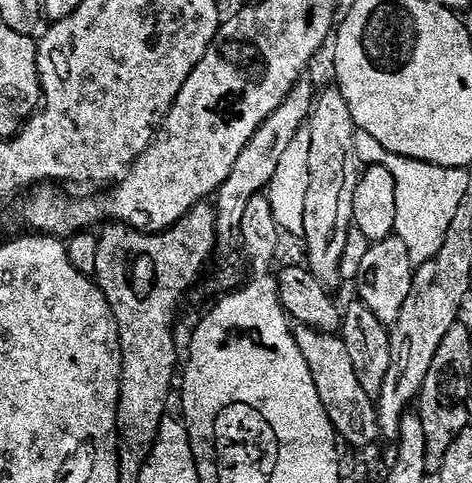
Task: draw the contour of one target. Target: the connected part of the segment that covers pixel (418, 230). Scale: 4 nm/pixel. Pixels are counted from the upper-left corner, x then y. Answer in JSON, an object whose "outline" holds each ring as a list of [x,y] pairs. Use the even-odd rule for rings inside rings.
{"outline":[[[355,130],[356,153],[362,165],[377,165],[388,169],[396,181],[396,225],[394,235],[398,236],[408,247],[408,257],[414,265],[427,263],[444,245],[448,225],[452,225],[456,187],[454,191],[453,167],[437,167],[424,161],[400,157],[380,145],[372,133]]]}

